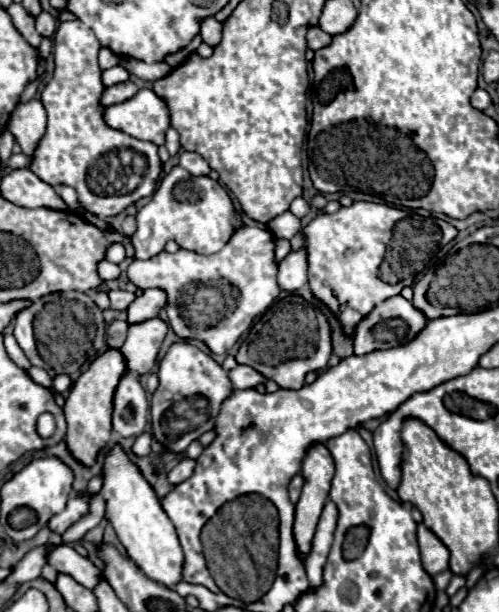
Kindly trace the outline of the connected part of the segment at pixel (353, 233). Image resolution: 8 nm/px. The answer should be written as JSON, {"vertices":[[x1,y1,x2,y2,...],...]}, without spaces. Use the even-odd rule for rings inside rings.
{"vertices":[[355,201,349,207,339,207,339,211,331,213,331,215,319,215,315,217,305,229,305,251,307,251,307,263,309,263,309,287,311,293,323,301,329,311,339,319,341,329,345,333,345,337,353,339,355,337,355,329,357,325,375,309,375,305,383,303,385,299,399,295,402,289,406,286,403,279,409,275,409,267,415,265,413,259,403,259,403,257,393,257,393,255,403,255,401,251,437,251,437,243,429,243,429,239,421,239,421,235,409,235,409,212,404,209,389,207,383,203,369,203,369,201],[397,235,397,239,393,239,393,243,397,243,397,247,393,247,391,243,391,257,393,257,393,271,401,281,395,285,381,283,381,279,377,279,377,267,381,265,381,259,385,257,385,249,389,239]]}

